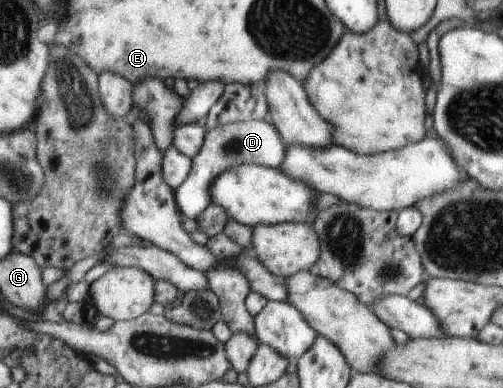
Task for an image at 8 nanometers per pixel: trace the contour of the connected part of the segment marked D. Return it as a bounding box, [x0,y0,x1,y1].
[176,120,287,219]

